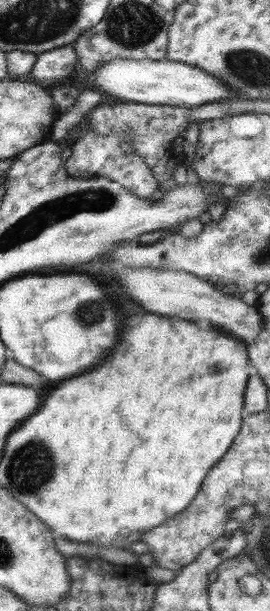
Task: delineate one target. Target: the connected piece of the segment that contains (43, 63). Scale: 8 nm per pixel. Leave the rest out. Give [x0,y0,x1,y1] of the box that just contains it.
[32,44,78,85]

